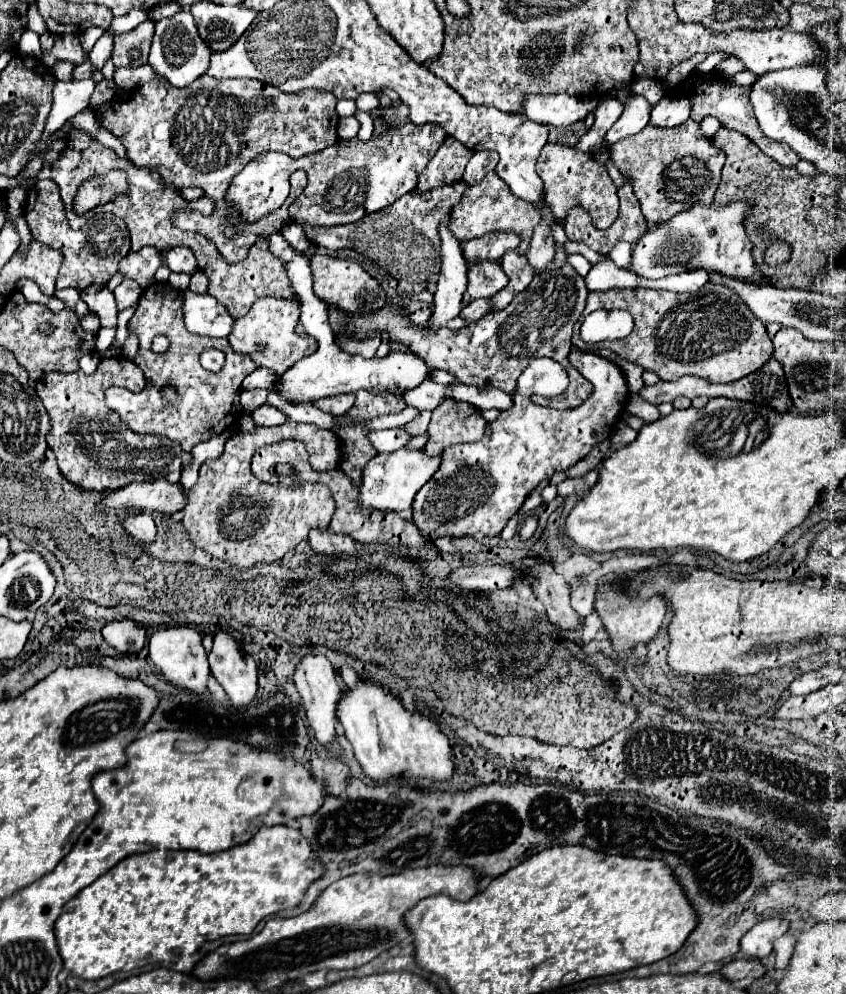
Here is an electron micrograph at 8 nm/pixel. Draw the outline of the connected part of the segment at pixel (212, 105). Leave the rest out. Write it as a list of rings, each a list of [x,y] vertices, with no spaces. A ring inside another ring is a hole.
[[[203,74],[185,88],[159,84],[145,84],[141,88],[135,88],[129,102],[113,98],[109,104],[105,104],[97,112],[97,120],[101,122],[101,126],[123,140],[131,164],[159,172],[163,184],[169,184],[175,190],[199,186],[205,196],[215,202],[215,210],[209,216],[201,216],[197,212],[181,214],[183,226],[179,228],[187,232],[201,232],[217,244],[217,250],[229,262],[239,262],[247,256],[249,248],[259,238],[269,238],[275,230],[281,230],[289,222],[287,208],[303,192],[307,174],[301,170],[293,172],[291,194],[285,204],[273,214],[267,214],[263,220],[245,226],[245,230],[239,232],[239,236],[233,240],[223,234],[225,210],[221,212],[221,194],[225,194],[231,180],[245,168],[249,160],[255,158],[255,154],[271,150],[301,158],[335,144],[339,140],[339,116],[335,112],[335,104],[337,98],[325,90],[285,94],[279,88],[263,84],[259,80],[215,80]],[[231,96],[235,96],[233,106]]]

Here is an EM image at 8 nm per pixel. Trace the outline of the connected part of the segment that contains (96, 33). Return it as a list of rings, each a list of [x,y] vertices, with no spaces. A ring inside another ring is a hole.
[[[90,27],[81,36],[79,36],[79,40],[81,40],[81,45],[87,54],[91,51],[95,42],[102,36],[104,30],[100,27]]]

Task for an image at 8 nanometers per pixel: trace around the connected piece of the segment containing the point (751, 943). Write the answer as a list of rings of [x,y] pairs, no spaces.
[[[763,920],[757,922],[743,938],[741,938],[741,954],[749,958],[765,958],[771,954],[771,942],[787,932],[789,924],[785,920]]]

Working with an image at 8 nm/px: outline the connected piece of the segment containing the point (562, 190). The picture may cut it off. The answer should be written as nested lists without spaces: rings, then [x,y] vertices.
[[[547,142],[539,154],[537,170],[545,186],[545,202],[549,204],[557,222],[563,224],[569,210],[577,206],[583,208],[591,216],[593,226],[599,230],[609,228],[617,220],[617,210],[619,210],[617,186],[613,184],[607,170],[599,166],[589,154],[583,154],[567,144]]]

